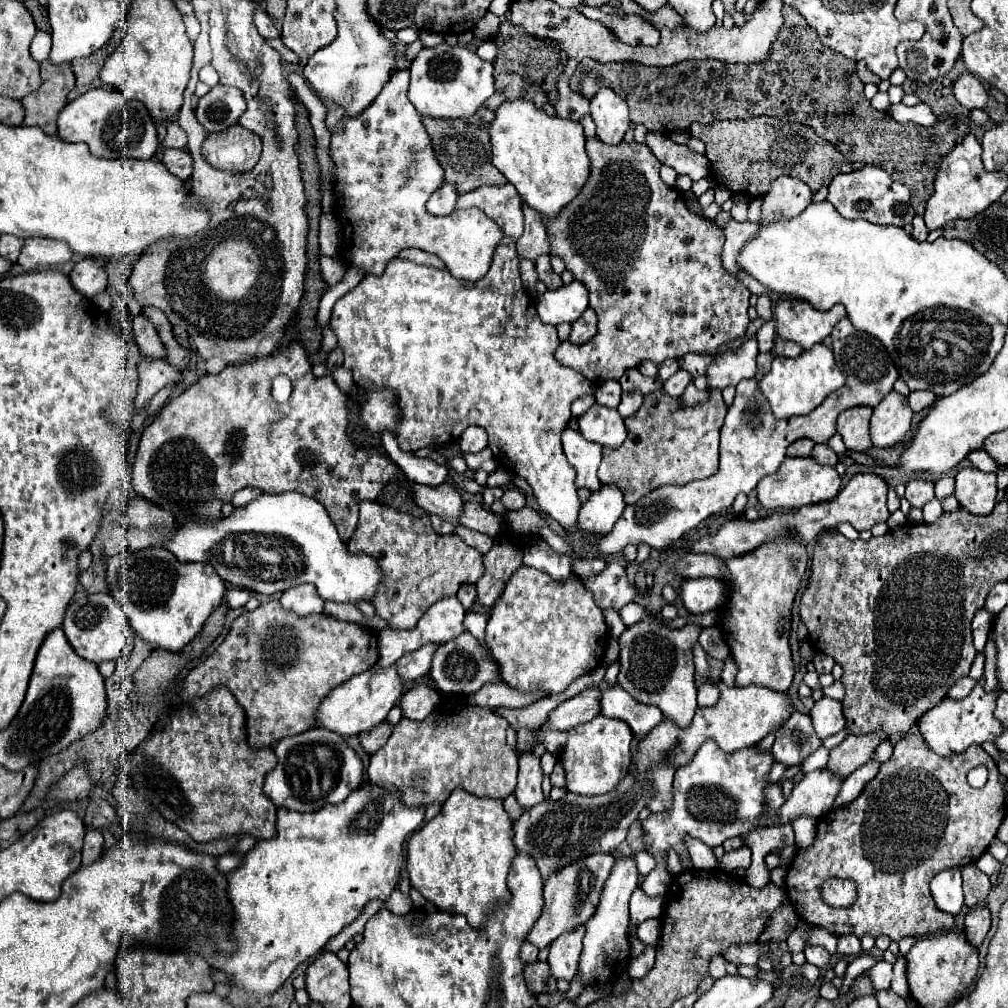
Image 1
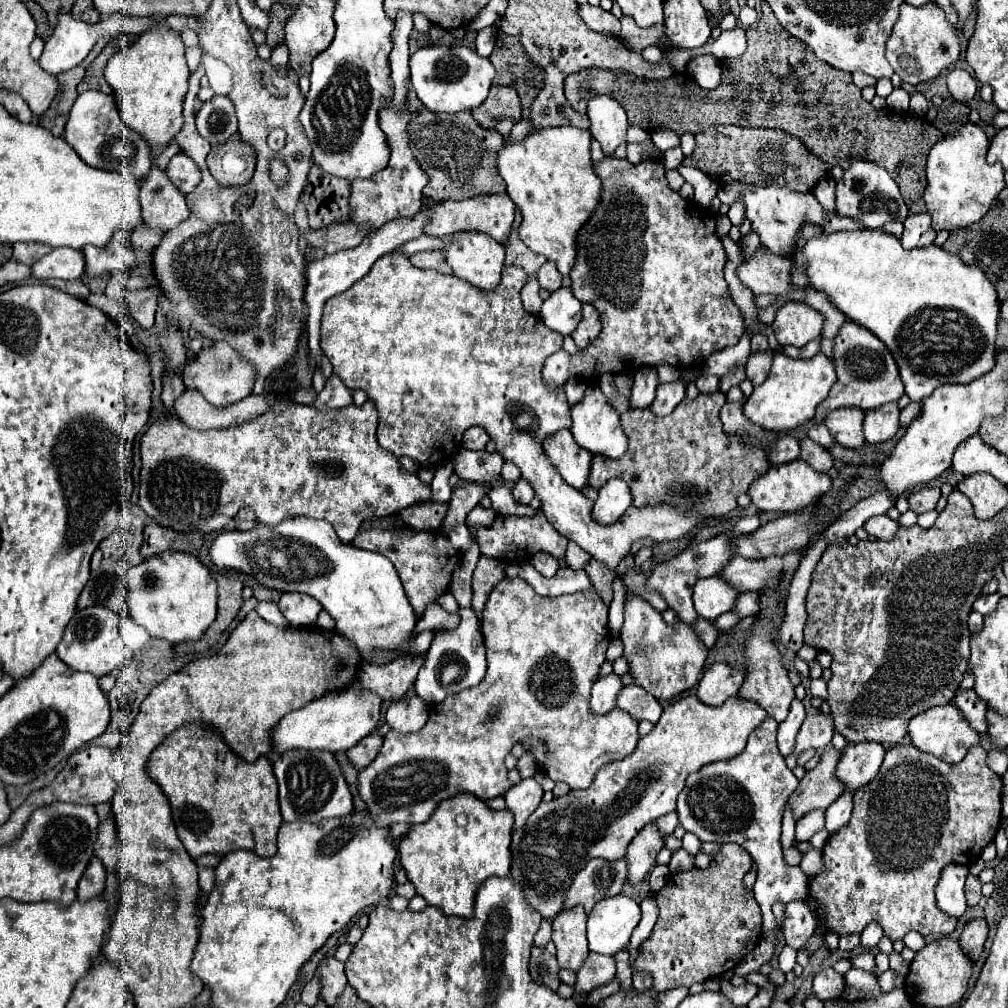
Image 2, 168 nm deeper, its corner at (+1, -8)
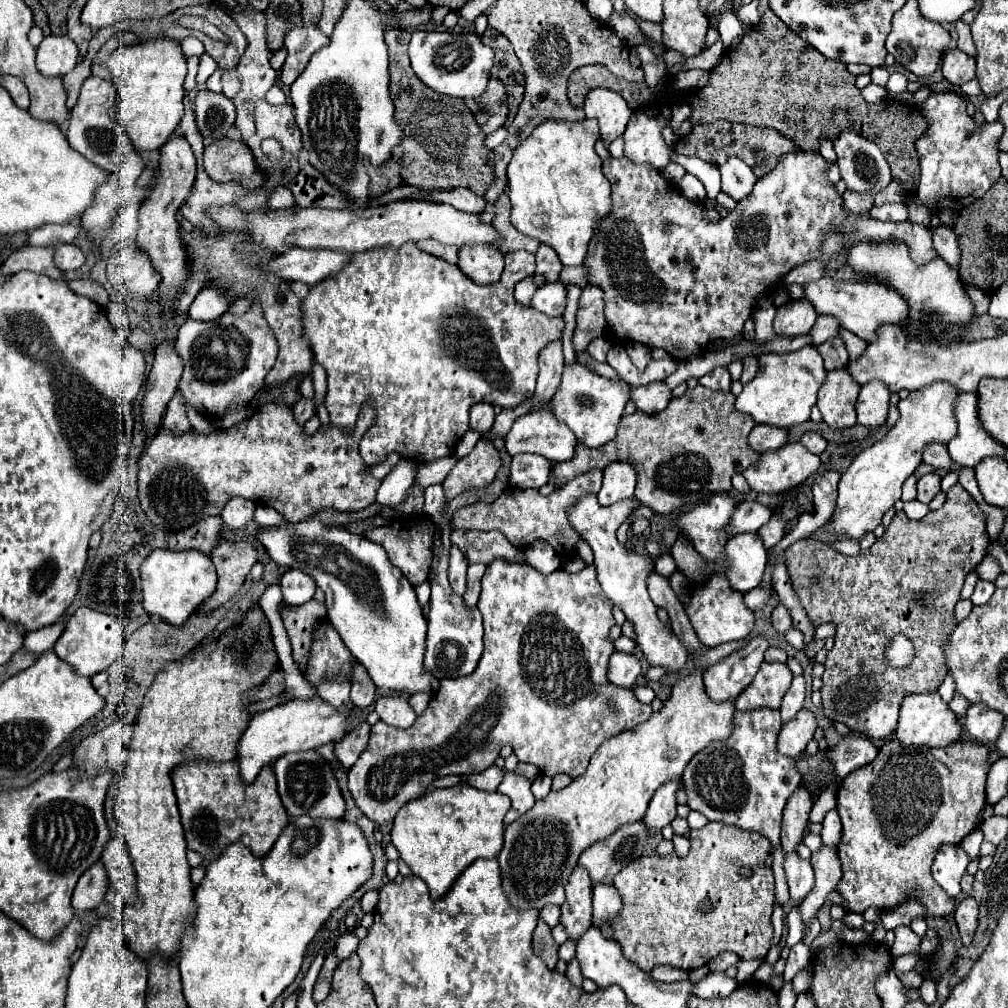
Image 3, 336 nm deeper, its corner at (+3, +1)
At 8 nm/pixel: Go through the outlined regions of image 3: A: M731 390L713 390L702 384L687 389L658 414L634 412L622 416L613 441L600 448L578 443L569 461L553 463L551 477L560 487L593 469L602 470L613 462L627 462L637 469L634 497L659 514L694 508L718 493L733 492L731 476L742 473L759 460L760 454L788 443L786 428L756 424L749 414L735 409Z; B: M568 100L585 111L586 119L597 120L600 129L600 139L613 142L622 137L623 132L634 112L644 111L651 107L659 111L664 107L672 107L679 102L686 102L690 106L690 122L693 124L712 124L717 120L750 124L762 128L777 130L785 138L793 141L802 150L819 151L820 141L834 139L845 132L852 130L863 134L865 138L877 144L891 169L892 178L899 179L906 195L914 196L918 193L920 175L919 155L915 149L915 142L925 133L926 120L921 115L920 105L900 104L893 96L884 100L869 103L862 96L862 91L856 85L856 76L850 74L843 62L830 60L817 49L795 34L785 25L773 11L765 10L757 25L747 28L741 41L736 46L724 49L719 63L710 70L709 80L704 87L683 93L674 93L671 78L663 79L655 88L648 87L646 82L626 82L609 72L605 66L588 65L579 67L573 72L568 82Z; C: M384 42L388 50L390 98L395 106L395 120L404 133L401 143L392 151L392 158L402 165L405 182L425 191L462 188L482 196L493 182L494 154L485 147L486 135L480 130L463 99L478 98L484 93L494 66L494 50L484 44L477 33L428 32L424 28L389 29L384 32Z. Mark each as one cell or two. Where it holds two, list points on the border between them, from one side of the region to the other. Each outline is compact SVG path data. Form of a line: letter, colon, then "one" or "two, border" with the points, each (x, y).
A: two, border (756, 424), (750, 430), (746, 439), (747, 443), (759, 455)
B: two, border (582, 107), (584, 97), (593, 88), (601, 87), (616, 91), (634, 111)
C: two, border (412, 30), (407, 45), (407, 53), (412, 71), (435, 92), (462, 99)

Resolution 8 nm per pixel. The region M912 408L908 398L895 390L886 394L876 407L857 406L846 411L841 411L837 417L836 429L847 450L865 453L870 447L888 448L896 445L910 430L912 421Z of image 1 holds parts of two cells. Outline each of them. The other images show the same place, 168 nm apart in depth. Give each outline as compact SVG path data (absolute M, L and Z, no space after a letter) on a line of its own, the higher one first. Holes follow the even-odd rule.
M895 390L873 407L870 418L870 435L873 446L888 448L896 445L910 430L912 408L908 398Z
M857 406L846 411L841 411L837 417L836 429L847 450L865 453L873 447L870 435L870 418L873 408Z

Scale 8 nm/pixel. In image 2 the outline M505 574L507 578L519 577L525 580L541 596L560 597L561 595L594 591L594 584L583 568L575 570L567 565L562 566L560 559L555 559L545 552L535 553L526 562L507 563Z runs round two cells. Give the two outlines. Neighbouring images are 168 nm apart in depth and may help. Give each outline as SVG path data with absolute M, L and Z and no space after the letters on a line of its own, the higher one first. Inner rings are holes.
M545 552L535 553L534 556L531 556L529 562L536 571L547 578L553 578L558 569L562 567L560 559L555 559L555 557Z
M529 561L522 563L507 563L505 574L507 578L525 580L538 595L560 597L579 592L594 591L594 584L583 568L573 569L567 565L560 567L553 578L547 578L536 571Z

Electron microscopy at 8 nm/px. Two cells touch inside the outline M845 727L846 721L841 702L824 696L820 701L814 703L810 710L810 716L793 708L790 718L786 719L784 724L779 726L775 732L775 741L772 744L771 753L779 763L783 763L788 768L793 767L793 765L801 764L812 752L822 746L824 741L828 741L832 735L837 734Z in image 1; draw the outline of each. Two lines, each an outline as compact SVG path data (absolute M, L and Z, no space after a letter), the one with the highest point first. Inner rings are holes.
M825 696L814 703L810 720L814 733L823 741L828 741L846 727L841 702Z
M793 708L790 718L777 728L771 753L776 761L788 768L801 764L805 759L823 745L812 728L810 716Z

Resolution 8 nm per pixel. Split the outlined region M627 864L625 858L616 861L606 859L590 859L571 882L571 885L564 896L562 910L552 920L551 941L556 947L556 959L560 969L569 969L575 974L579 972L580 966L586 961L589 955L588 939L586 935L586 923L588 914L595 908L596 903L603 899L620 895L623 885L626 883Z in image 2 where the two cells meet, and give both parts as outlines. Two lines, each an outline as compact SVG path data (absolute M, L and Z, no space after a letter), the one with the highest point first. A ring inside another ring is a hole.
M625 858L616 861L590 859L571 882L564 896L561 911L583 906L586 914L591 913L596 903L620 895L626 883L627 864Z
M583 906L561 911L552 920L551 941L556 947L556 959L560 969L569 969L575 974L589 955L586 923L588 914Z

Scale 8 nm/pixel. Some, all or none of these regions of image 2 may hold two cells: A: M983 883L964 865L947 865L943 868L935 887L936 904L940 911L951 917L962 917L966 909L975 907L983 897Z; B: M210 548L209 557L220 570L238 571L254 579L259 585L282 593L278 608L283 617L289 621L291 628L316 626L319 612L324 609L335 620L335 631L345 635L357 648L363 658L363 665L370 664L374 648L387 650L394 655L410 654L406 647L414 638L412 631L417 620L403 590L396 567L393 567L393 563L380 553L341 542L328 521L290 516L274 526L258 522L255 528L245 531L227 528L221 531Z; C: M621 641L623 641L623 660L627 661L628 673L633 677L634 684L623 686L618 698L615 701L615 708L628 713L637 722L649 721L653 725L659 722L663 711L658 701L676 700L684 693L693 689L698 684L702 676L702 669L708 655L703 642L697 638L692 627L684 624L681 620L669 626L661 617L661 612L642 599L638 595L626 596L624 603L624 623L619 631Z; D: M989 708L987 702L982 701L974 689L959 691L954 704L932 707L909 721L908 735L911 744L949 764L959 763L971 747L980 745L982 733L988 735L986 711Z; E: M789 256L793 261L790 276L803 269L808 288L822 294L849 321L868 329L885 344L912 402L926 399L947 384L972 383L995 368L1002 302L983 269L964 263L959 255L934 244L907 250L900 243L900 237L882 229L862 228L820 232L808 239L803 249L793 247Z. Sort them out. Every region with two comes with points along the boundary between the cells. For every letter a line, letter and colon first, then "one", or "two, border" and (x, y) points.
A: two, border (970, 872), (965, 877), (963, 884), (965, 904), (967, 906)
B: two, border (282, 593), (296, 591), (308, 594), (322, 608)
C: two, border (633, 684), (638, 684), (657, 701)
D: two, border (953, 704), (965, 719), (980, 734)
E: one

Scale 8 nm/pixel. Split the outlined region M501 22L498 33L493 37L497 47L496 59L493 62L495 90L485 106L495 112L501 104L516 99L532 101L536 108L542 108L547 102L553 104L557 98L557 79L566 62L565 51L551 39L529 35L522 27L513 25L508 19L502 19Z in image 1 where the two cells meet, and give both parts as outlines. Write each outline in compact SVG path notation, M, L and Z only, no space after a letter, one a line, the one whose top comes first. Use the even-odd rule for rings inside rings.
M502 19L500 28L493 42L497 47L496 59L494 59L494 76L502 73L514 73L520 75L525 82L538 86L539 90L547 97L547 102L553 104L557 98L557 79L564 70L566 56L565 51L551 39L533 37L526 33L522 27L513 25L508 19Z
M502 73L495 76L494 94L485 102L490 111L495 112L503 103L516 99L526 99L536 104L536 108L542 108L547 103L547 97L538 86L525 82L520 75L514 73Z

